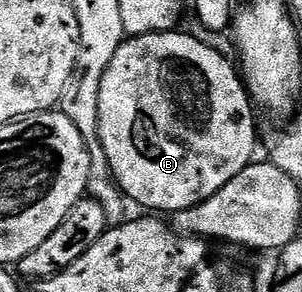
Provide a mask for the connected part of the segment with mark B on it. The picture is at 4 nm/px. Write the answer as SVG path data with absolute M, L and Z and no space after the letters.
M174 30L170 32L147 33L143 36L130 36L124 44L115 50L115 58L111 58L111 66L107 66L107 74L103 74L103 86L99 90L99 138L101 148L107 154L107 162L113 171L113 178L130 201L142 204L145 208L154 208L154 213L176 214L211 198L235 174L239 174L251 163L254 163L257 152L257 120L253 117L254 105L249 93L245 91L242 77L225 58L225 52L213 47L212 43L197 40L188 31Z

